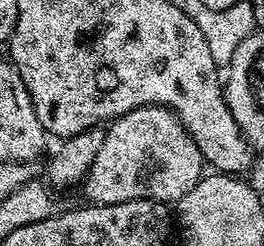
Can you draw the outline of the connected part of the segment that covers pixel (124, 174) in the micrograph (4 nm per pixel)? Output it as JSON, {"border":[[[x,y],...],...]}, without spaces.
{"border":[[[152,104],[116,117],[105,128],[103,146],[99,146],[95,162],[91,162],[91,170],[85,175],[83,189],[85,188],[86,201],[95,204],[118,204],[132,200],[180,202],[203,179],[201,168],[203,169],[203,161],[199,146],[195,146],[179,118],[170,108],[160,108],[158,104]]]}

